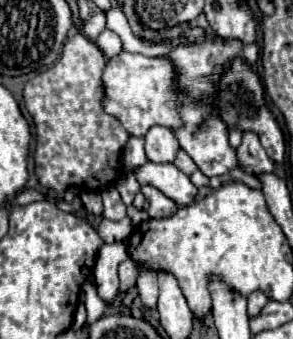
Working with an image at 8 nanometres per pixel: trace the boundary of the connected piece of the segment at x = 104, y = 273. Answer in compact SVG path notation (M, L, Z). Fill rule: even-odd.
M115 242L115 244L103 244L97 254L97 262L93 268L97 294L105 304L113 304L119 296L119 278L117 278L117 266L119 262L127 260L127 244Z

